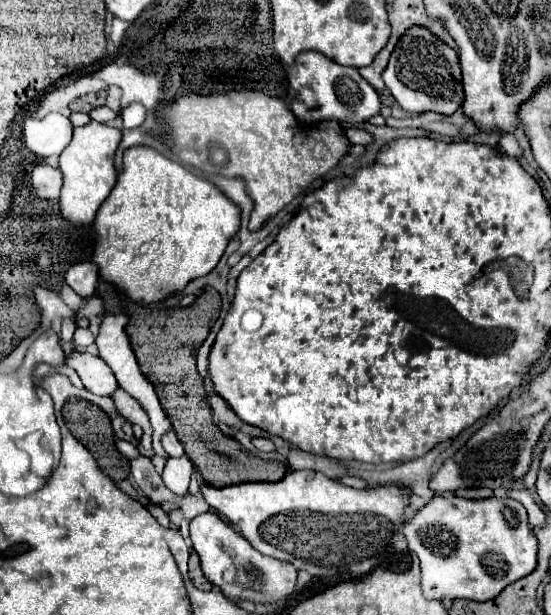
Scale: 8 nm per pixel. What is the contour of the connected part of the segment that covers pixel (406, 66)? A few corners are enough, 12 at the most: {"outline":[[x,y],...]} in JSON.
{"outline":[[425,26],[399,38],[383,72],[411,114],[463,104],[459,56]]}

